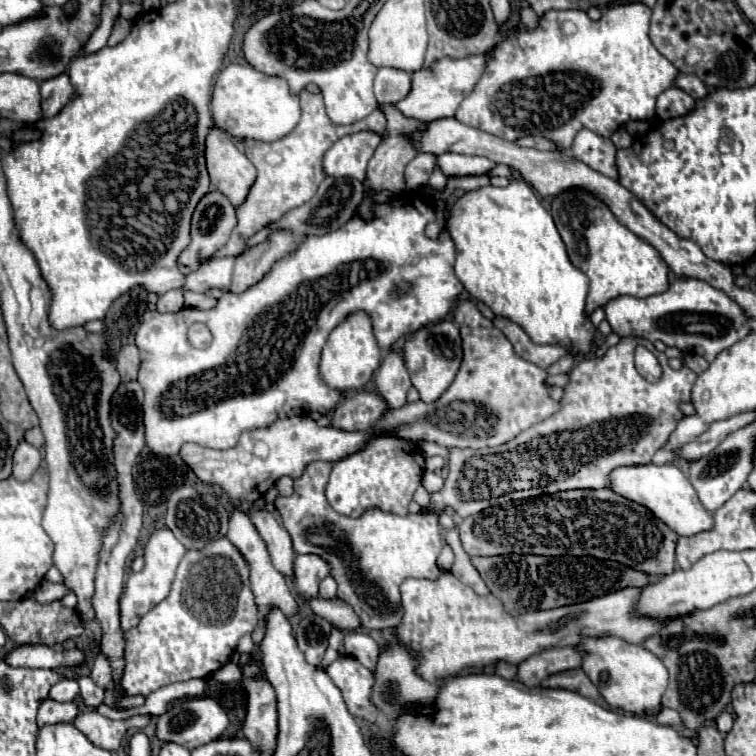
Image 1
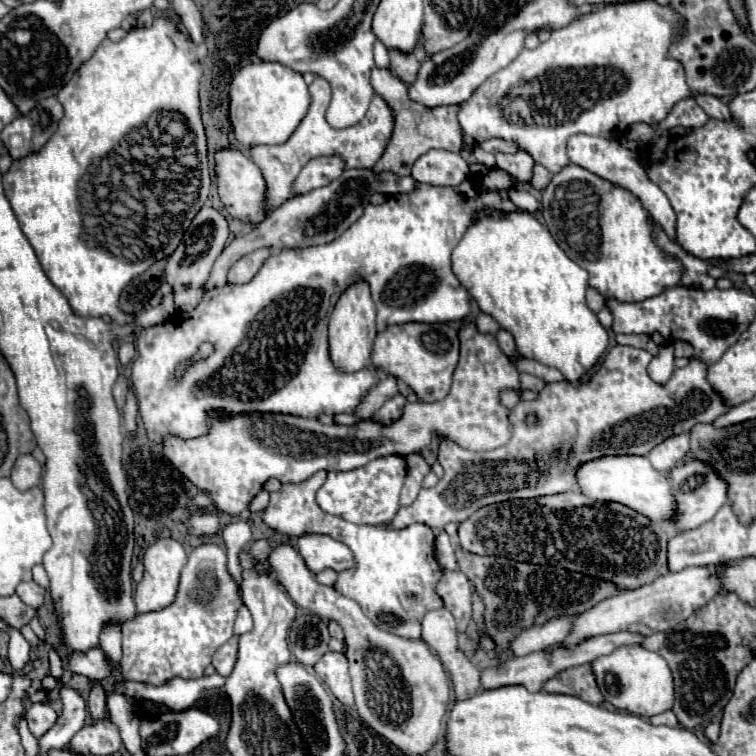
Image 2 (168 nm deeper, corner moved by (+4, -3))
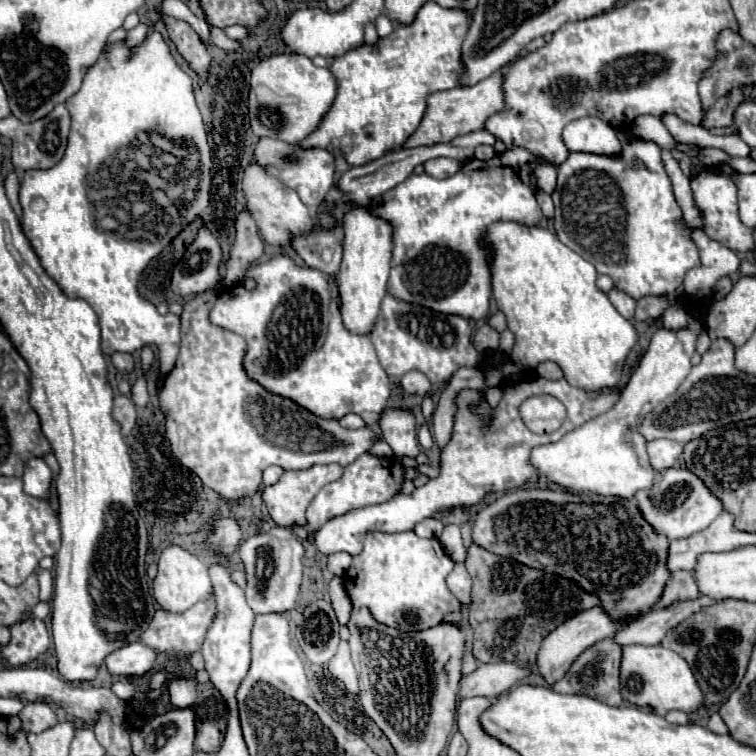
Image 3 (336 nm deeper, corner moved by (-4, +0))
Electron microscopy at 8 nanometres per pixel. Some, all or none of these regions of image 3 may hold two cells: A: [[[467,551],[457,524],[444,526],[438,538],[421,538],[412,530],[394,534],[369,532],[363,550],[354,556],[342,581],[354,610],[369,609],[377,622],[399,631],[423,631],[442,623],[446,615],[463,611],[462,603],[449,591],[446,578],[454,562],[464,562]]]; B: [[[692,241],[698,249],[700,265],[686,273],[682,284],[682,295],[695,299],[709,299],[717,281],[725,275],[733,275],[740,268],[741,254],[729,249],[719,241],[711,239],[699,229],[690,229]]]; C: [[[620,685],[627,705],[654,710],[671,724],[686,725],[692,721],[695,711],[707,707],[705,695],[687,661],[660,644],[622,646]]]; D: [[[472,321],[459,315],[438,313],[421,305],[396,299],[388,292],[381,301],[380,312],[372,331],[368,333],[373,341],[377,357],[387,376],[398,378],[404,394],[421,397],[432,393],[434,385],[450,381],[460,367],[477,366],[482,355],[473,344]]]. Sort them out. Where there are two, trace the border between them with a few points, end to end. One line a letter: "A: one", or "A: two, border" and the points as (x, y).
A: two, border (438, 538), (437, 540), (441, 548), (453, 562)
B: one
C: two, border (663, 715), (669, 710), (678, 709), (691, 716)
D: two, border (398, 378), (403, 373), (415, 369), (420, 370), (434, 384)

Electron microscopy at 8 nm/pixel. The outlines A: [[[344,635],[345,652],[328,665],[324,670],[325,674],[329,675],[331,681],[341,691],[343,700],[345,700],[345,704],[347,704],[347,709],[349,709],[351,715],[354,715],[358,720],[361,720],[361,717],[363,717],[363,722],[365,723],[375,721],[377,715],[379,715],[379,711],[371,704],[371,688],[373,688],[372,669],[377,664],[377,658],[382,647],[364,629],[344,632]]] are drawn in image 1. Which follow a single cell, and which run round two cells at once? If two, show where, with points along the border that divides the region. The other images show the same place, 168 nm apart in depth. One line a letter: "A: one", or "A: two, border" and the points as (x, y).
A: two, border (344, 654), (353, 656), (371, 670)

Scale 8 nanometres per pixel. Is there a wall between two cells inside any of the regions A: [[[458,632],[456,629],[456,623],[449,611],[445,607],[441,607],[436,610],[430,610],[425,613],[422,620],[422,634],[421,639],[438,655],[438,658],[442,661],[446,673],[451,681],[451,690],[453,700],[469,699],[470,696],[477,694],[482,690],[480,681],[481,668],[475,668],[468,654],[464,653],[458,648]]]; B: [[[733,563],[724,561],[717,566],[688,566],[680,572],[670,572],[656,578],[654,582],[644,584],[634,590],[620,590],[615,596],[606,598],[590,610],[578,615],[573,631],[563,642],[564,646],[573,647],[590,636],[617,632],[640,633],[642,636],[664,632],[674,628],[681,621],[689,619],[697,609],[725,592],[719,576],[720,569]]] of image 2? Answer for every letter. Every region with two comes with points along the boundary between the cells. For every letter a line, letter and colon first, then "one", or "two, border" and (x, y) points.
A: one
B: one

